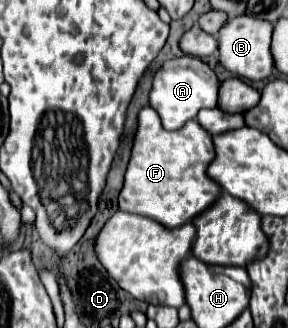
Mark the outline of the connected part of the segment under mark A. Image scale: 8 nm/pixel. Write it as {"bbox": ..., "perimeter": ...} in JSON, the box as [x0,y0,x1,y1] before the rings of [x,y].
{"bbox":[149,56,219,130],"perimeter":[[[179,56],[167,60],[153,76],[153,86],[149,92],[149,106],[159,114],[165,130],[181,128],[187,120],[193,120],[201,108],[217,106],[219,80],[215,72],[195,56]]]}

